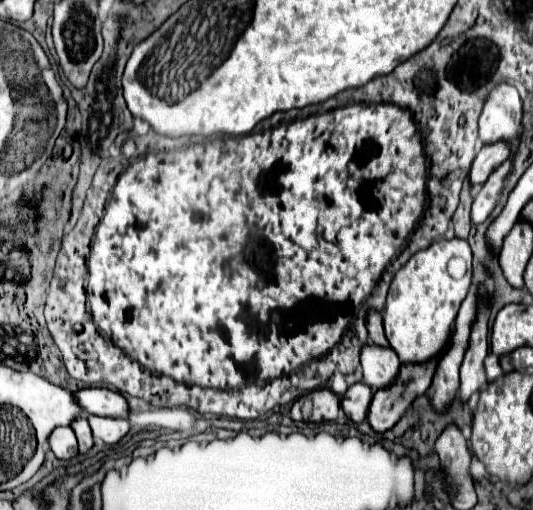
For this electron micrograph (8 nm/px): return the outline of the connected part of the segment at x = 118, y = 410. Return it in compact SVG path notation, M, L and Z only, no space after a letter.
M83 388L77 392L79 402L83 404L87 414L109 416L109 418L129 418L129 404L125 396L117 390L109 388Z

